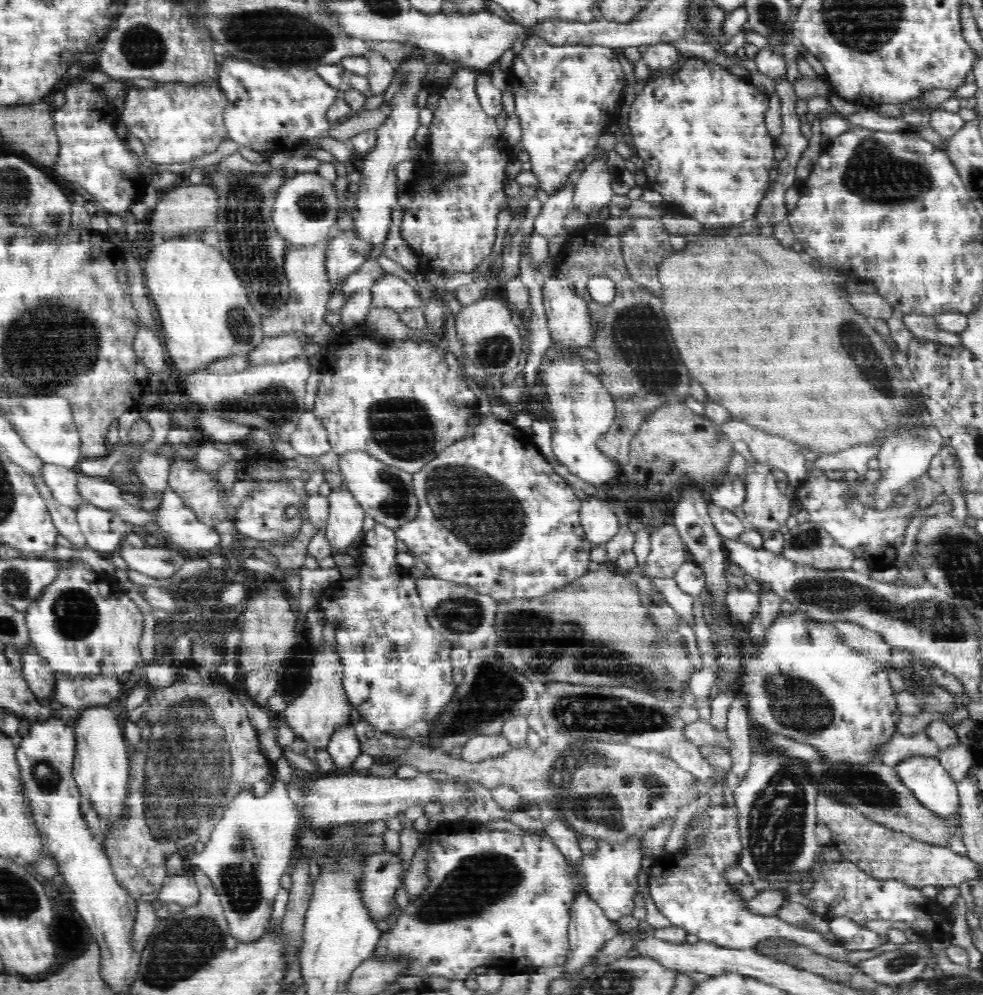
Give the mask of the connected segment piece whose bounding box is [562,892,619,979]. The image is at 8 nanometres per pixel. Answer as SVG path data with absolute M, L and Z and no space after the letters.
M583 892L576 896L569 915L569 953L562 977L571 979L583 966L593 961L605 942L618 934L619 927L616 922L606 918L590 895Z

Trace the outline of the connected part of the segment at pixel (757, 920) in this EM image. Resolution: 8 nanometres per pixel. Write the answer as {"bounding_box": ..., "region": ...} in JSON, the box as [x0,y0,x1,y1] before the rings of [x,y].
{"bounding_box":[647,808,901,964],"region":[[[714,808],[710,812],[710,826],[696,826],[688,840],[696,840],[698,834],[704,832],[706,846],[700,850],[678,852],[678,854],[666,854],[664,858],[658,858],[654,862],[654,868],[649,873],[647,882],[649,894],[654,900],[656,908],[668,918],[672,925],[686,928],[690,934],[696,934],[700,941],[714,943],[728,948],[745,949],[754,948],[758,941],[770,937],[782,937],[802,944],[819,955],[843,963],[858,964],[866,959],[871,959],[884,951],[892,951],[900,948],[901,944],[888,942],[873,948],[872,950],[848,950],[844,946],[828,944],[821,933],[796,928],[793,924],[782,922],[775,916],[762,916],[748,908],[748,902],[744,902],[734,886],[730,886],[722,872],[730,868],[734,862],[739,862],[742,852],[740,828],[736,826],[736,808],[724,810]]]}

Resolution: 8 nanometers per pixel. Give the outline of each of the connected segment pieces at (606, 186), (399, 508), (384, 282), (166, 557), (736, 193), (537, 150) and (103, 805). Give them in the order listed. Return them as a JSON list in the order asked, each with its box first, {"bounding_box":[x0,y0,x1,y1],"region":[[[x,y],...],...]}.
[{"bounding_box":[574,155,614,214],"region":[[[606,155],[596,157],[582,171],[580,180],[574,186],[574,206],[584,214],[592,214],[607,206],[614,196],[611,177],[608,157]]]},{"bounding_box":[340,450,418,531],"region":[[[348,450],[340,455],[340,474],[344,477],[345,485],[370,518],[396,531],[400,525],[415,517],[418,499],[414,494],[411,473],[382,462],[365,450]]]},{"bounding_box":[371,273,424,311],"region":[[[386,273],[379,276],[371,286],[371,304],[374,307],[386,307],[395,311],[424,307],[424,302],[406,281]]]},{"bounding_box":[118,543,188,578],"region":[[[125,543],[118,554],[130,570],[136,570],[154,578],[168,578],[176,574],[188,559],[184,558],[185,554],[182,552],[178,554],[178,552],[160,546],[136,548]]]},{"bounding_box":[629,58,778,228],"region":[[[694,58],[686,64],[686,68],[668,74],[657,76],[648,80],[642,91],[635,96],[634,103],[630,108],[629,128],[630,135],[632,135],[632,143],[637,150],[636,156],[642,158],[644,162],[644,174],[648,178],[650,190],[660,192],[663,196],[664,202],[672,209],[675,209],[685,216],[692,217],[704,226],[712,226],[718,228],[721,226],[732,227],[740,225],[746,220],[750,220],[755,216],[758,210],[760,201],[766,196],[772,183],[769,178],[770,171],[776,167],[776,160],[774,158],[774,149],[778,146],[777,140],[770,137],[769,130],[765,124],[765,117],[769,110],[769,97],[760,94],[752,84],[748,84],[742,78],[736,78],[732,74],[728,74],[722,68],[712,68],[708,64],[704,64],[700,58]]]},{"bounding_box":[510,33,626,195],"region":[[[532,33],[510,70],[516,76],[512,94],[522,127],[523,149],[530,155],[531,171],[540,183],[538,190],[553,195],[566,184],[574,164],[586,158],[600,136],[616,125],[626,85],[622,60],[609,45],[554,45]]]},{"bounding_box":[73,707,130,822],"region":[[[90,707],[89,710],[80,712],[80,718],[73,724],[73,728],[77,730],[73,777],[81,798],[90,800],[90,806],[96,811],[98,818],[116,822],[126,812],[130,776],[130,754],[122,724],[118,723],[114,709]]]}]

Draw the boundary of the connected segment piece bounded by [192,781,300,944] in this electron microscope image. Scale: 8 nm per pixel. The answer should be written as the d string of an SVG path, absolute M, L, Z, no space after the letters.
M277 781L264 796L256 796L252 788L238 794L230 808L226 808L226 816L213 828L210 844L199 848L193 856L192 867L199 869L212 881L223 908L228 930L235 942L242 944L254 943L264 936L270 927L272 905L280 890L280 880L287 874L292 860L292 850L296 845L296 836L299 832L299 808L289 797L289 791L283 782Z

